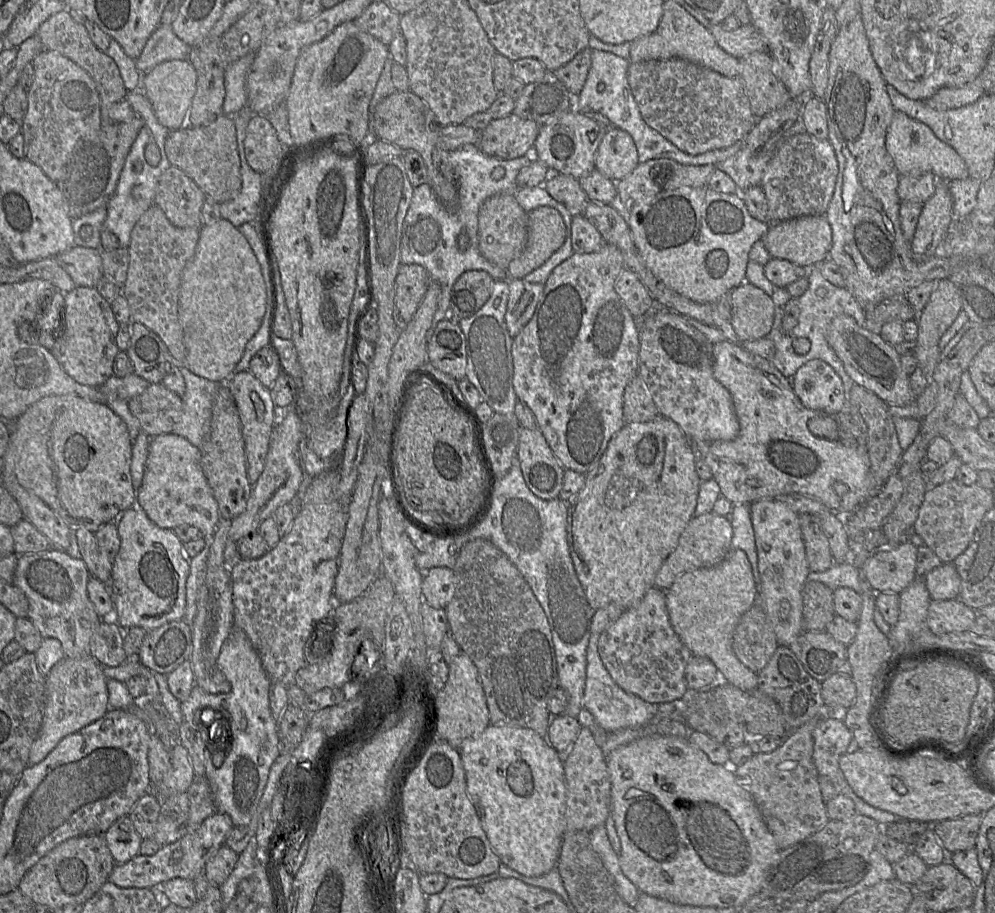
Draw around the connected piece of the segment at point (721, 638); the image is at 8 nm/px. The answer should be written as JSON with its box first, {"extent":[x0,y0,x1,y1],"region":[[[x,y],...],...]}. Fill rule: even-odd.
{"extent":[665,549,758,691],"region":[[[731,549],[719,564],[680,575],[665,591],[665,595],[671,625],[692,655],[709,658],[719,671],[719,682],[726,682],[746,691],[757,689],[758,675],[746,667],[733,651],[735,629],[741,617],[758,601],[758,590],[747,554],[741,549]]]}

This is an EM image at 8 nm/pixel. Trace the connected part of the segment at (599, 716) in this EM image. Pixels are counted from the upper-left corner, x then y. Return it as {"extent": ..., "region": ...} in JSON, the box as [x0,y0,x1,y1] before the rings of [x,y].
{"extent":[583,634,658,732],"region":[[[591,634],[587,647],[583,708],[587,709],[597,724],[608,732],[647,725],[657,714],[658,705],[646,702],[638,696],[624,691],[615,683],[598,653],[599,636],[600,634]]]}

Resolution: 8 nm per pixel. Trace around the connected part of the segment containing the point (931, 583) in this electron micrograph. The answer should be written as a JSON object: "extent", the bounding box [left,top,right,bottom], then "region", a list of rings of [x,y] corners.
{"extent":[918,562,961,600],"region":[[[953,562],[942,563],[924,577],[918,578],[924,579],[931,600],[952,600],[959,597],[961,591],[961,578]]]}

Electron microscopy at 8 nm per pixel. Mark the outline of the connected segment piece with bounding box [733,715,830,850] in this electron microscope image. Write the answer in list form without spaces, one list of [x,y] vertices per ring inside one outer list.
[[[824,716],[813,718],[791,731],[774,751],[754,754],[744,764],[733,768],[738,780],[749,789],[780,850],[818,832],[830,820],[813,761],[813,732]]]

